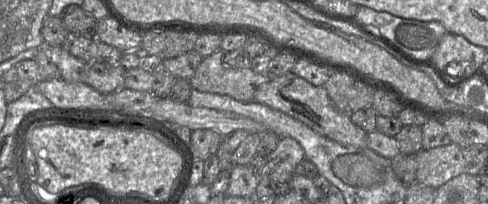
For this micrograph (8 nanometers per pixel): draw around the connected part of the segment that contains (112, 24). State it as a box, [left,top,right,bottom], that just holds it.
[97,16,142,52]

